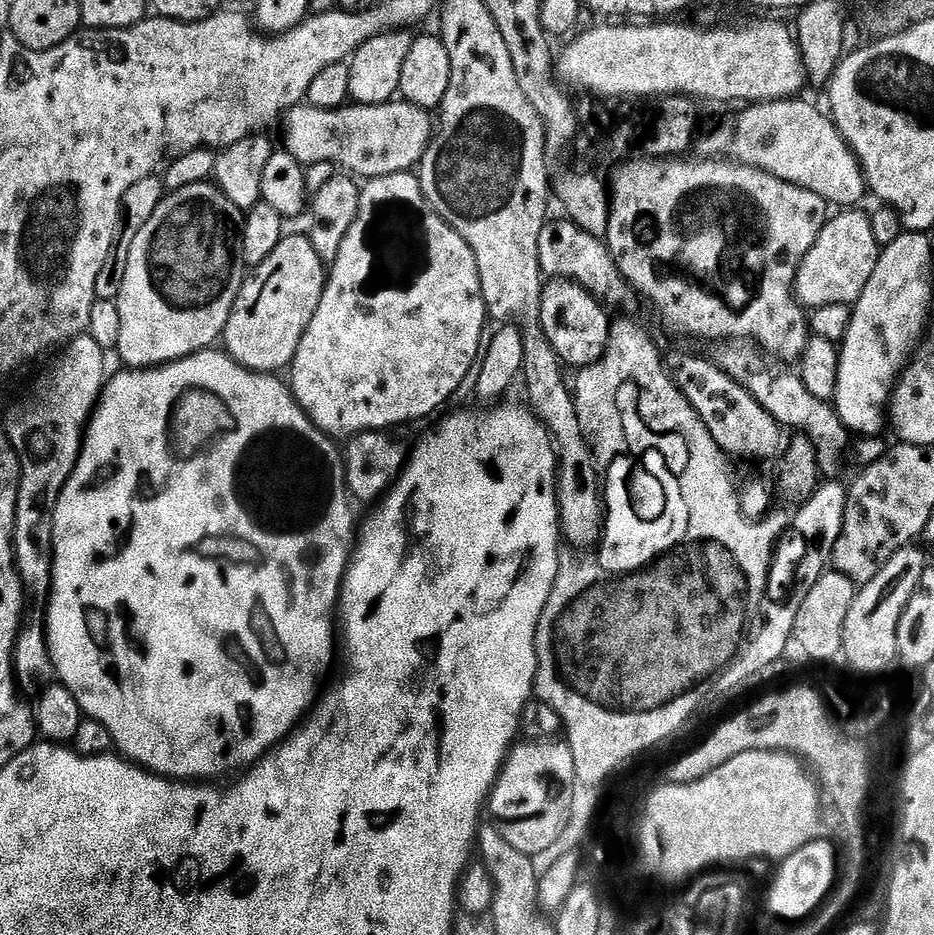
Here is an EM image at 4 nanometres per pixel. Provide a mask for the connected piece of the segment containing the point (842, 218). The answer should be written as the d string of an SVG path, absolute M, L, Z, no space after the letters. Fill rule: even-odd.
M840 210L824 224L814 246L802 258L796 271L796 301L805 309L821 308L830 304L855 305L856 300L866 290L870 274L881 254L881 246L874 242L874 230L870 230L870 215L867 211Z

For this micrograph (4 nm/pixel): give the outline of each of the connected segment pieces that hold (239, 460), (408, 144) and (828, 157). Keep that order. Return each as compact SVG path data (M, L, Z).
M205 350L195 352L192 356L184 356L180 360L172 360L169 364L161 364L155 368L133 368L123 370L116 377L109 379L100 393L96 411L92 413L84 434L84 445L80 447L80 457L76 468L70 474L58 502L54 506L52 519L52 586L48 600L48 659L59 683L64 684L74 694L81 713L87 719L102 722L106 730L110 730L115 751L142 768L155 772L157 776L166 776L170 780L185 782L208 782L212 776L224 776L227 772L239 773L271 752L287 738L297 724L308 715L318 699L316 687L320 679L332 668L332 659L338 656L338 609L340 606L340 587L344 584L344 575L348 569L349 559L354 551L354 537L358 532L357 521L352 521L353 501L350 499L348 485L344 482L344 461L341 449L335 448L333 441L325 436L312 419L300 409L300 404L292 395L291 387L280 381L281 377L266 372L249 372L237 360L233 360L223 350Z
M393 98L386 104L358 104L349 102L343 108L335 108L334 110L322 110L315 108L314 105L307 102L295 104L289 112L284 113L282 117L282 125L284 124L284 144L283 147L297 160L302 166L309 164L331 164L337 169L343 170L345 173L351 174L353 177L371 178L373 176L392 176L395 172L412 172L423 158L425 150L428 148L428 143L432 141L432 133L434 131L434 120L430 115L429 109L419 108L413 104L409 104L403 98Z
M789 98L786 100L766 100L763 102L752 102L747 106L741 107L744 108L741 110L737 116L728 116L724 121L721 122L720 125L717 126L713 132L708 132L704 137L701 135L699 139L695 141L694 144L694 152L697 157L700 158L727 158L738 164L745 164L748 168L757 168L758 170L762 170L766 174L770 174L774 178L782 178L782 182L790 182L794 186L798 186L799 188L805 188L806 190L810 190L814 194L818 194L823 198L823 200L827 200L829 205L832 206L856 206L860 199L863 196L866 196L866 185L864 182L864 172L860 169L860 164L856 160L856 156L854 153L848 149L848 144L842 138L842 134L836 128L836 124L832 121L831 115L827 111L821 110L819 112L818 109L815 108L812 104L807 104L806 101L800 100L801 98Z

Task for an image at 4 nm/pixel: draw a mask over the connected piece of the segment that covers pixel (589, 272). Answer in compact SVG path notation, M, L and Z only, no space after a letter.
M567 218L549 219L538 234L538 262L545 277L570 280L599 298L605 305L632 304L638 300L637 293L620 273L616 259L610 254L607 243L599 236L591 236L572 220Z

